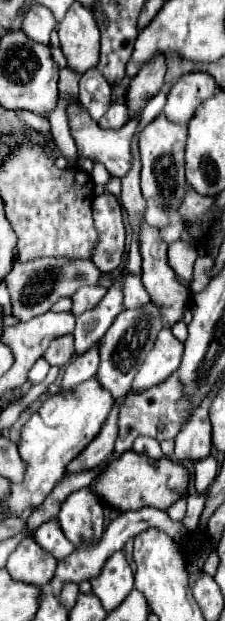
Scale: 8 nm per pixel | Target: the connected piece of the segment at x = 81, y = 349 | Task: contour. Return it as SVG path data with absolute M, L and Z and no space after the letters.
M115 281L109 287L103 301L97 303L97 307L93 311L85 311L83 315L77 317L77 327L73 331L73 335L75 335L75 355L83 355L93 345L97 345L99 339L109 329L111 321L119 315L119 311L123 311L121 285Z

